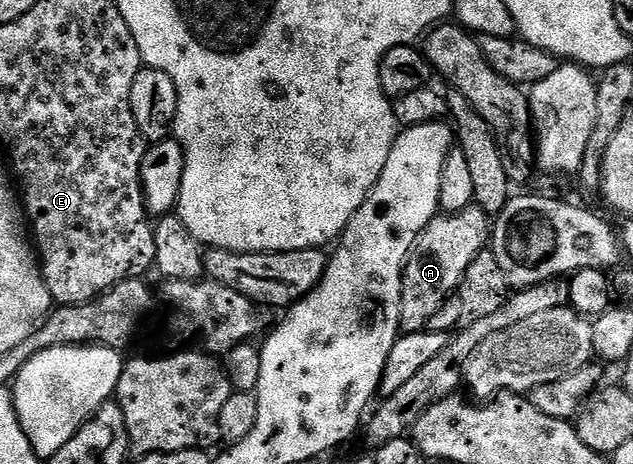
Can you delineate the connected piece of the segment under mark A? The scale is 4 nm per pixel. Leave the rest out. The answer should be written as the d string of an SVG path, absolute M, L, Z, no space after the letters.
M473 204L467 206L465 210L453 214L437 213L436 217L430 220L430 224L426 224L426 228L412 245L408 259L404 261L404 273L400 275L398 287L400 292L400 326L409 331L423 331L428 318L444 305L446 299L451 295L448 293L451 290L453 293L459 287L466 268L479 256L480 251L489 245L489 242L490 218L483 206Z

